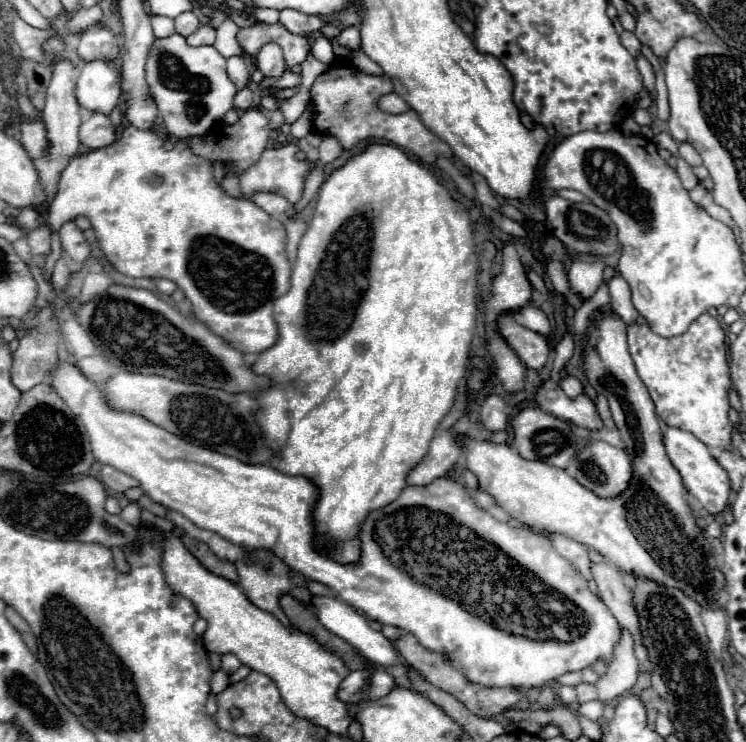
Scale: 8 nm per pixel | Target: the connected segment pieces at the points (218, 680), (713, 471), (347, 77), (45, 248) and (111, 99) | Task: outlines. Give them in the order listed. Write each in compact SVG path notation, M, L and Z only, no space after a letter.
M215 671L212 674L210 689L212 694L223 692L229 685L229 675L223 671Z
M674 426L666 428L662 440L664 440L666 456L670 458L672 466L680 472L680 476L682 476L684 486L688 488L688 492L702 504L704 510L708 510L712 516L718 516L724 510L724 506L728 504L730 482L728 482L728 476L726 476L724 468L710 456L708 446L702 444L694 434L684 432L680 428L674 428Z
M336 58L336 62L314 80L310 90L312 104L312 132L320 136L338 138L344 150L352 150L366 140L384 140L388 144L398 144L408 154L420 158L422 164L436 164L440 156L452 158L452 150L446 142L436 138L420 122L414 110L402 114L386 114L378 108L378 98L392 92L392 82L388 76L362 76L346 58Z
M42 224L42 226L38 226L26 234L26 240L30 244L32 254L38 254L38 256L50 254L50 234L52 234L52 230L48 224Z
M86 62L76 84L76 98L82 108L108 116L120 98L120 76L116 62Z

